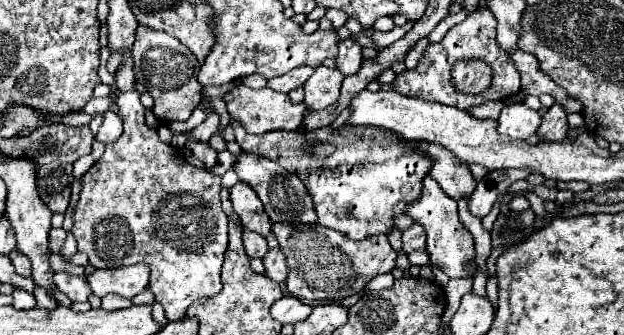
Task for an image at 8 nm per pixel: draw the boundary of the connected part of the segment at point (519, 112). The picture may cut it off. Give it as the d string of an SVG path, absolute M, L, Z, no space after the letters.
M525 104L505 106L499 114L499 132L507 134L515 140L525 140L535 134L541 124L541 116L537 110L527 108Z

